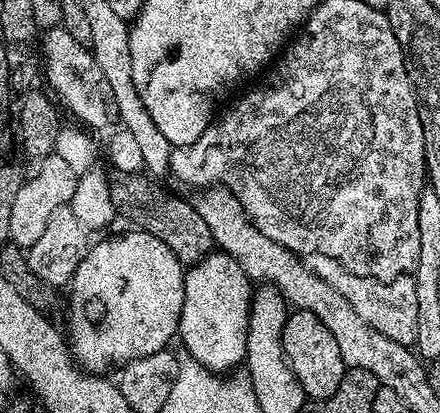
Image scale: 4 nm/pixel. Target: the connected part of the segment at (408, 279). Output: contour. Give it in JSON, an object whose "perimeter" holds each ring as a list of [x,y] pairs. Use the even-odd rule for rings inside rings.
{"perimeter":[[[320,253],[310,254],[305,264],[316,275],[327,280],[333,288],[341,291],[341,295],[349,299],[349,303],[357,313],[377,331],[381,331],[383,335],[389,335],[389,339],[402,345],[408,347],[415,345],[415,336],[419,333],[419,320],[417,319],[417,287],[414,276],[404,275],[394,277],[391,281],[378,281],[373,277],[355,275],[350,270],[344,269],[343,264],[337,259]]]}

